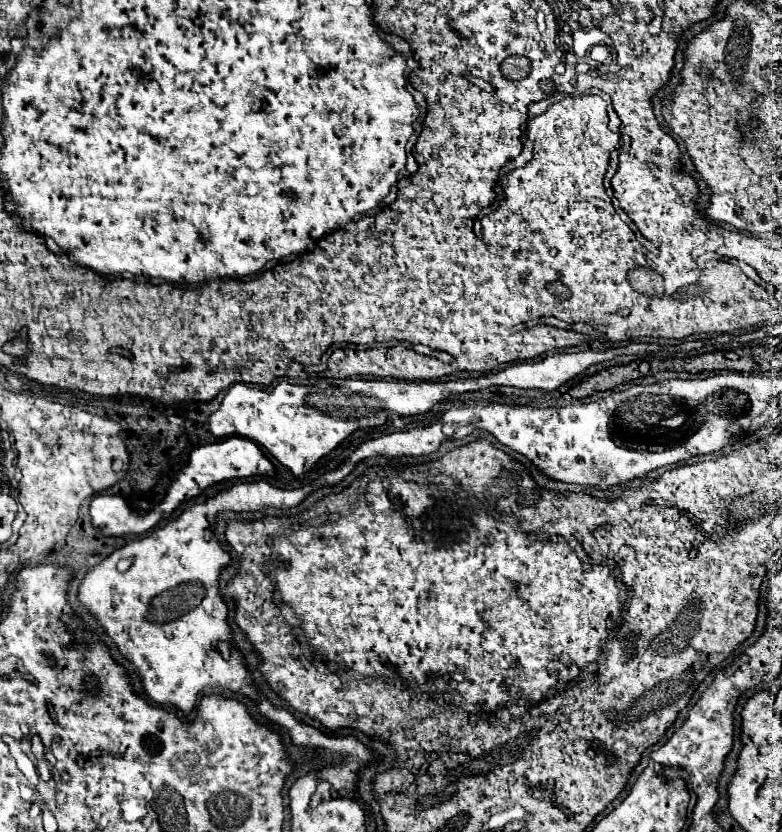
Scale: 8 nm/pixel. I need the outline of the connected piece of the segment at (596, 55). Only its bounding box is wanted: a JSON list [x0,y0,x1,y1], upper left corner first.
[591,44,611,64]

